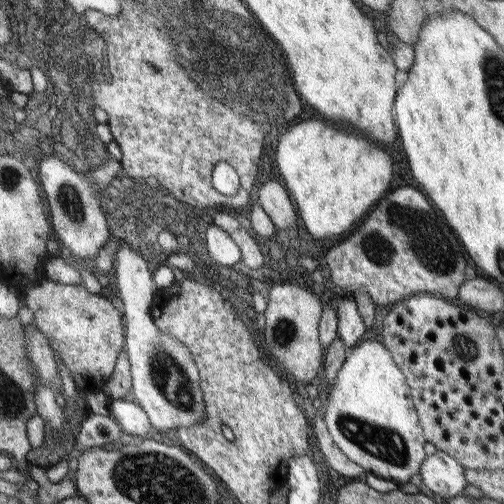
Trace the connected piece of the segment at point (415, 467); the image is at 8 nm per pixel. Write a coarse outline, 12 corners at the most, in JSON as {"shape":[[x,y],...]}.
{"shape":[[384,344],[356,346],[322,394],[330,437],[401,486],[425,435]]}

